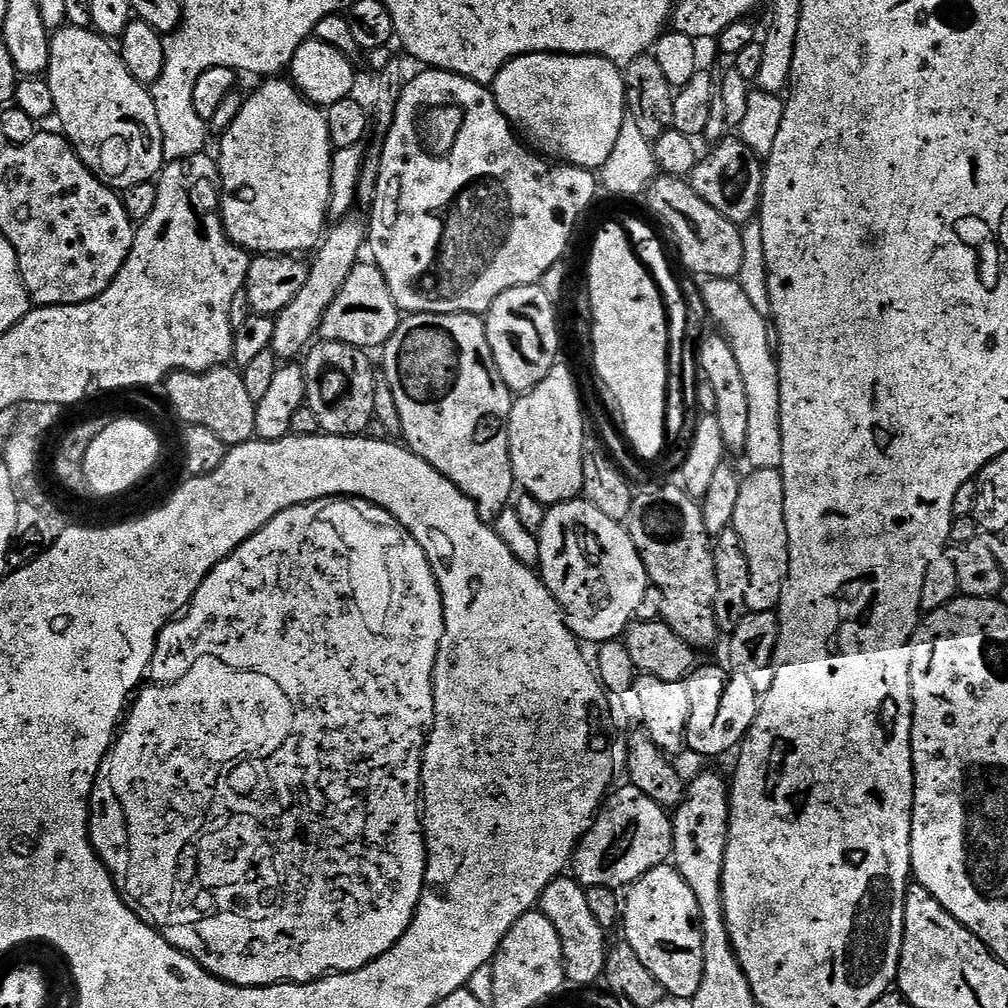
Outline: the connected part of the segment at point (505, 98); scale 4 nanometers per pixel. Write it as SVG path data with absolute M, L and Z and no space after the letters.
M531 52L529 56L519 56L497 74L490 85L490 91L495 96L502 115L521 133L528 132L533 145L541 144L549 157L565 164L574 164L577 168L600 170L604 167L618 142L626 115L625 73L615 62L599 54Z

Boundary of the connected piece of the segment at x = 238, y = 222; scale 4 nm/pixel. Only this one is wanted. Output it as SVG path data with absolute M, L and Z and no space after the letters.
M268 78L264 85L257 90L253 96L249 95L245 99L242 110L234 118L234 122L223 133L220 140L220 156L218 155L218 172L222 177L222 188L228 193L222 196L222 219L224 221L224 231L235 244L239 244L245 250L251 250L256 254L304 254L307 248L315 249L321 243L325 235L326 227L329 223L328 204L334 195L334 177L332 166L334 163L334 145L332 142L332 132L328 128L328 117L317 105L312 104L305 97L304 93L296 87L295 83L288 84L284 78Z

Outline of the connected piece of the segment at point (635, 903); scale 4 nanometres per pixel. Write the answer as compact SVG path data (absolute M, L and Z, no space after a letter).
M665 862L651 868L642 879L627 889L622 900L622 929L632 952L637 956L639 967L653 976L668 996L677 996L684 1002L691 1002L698 994L698 986L702 984L704 973L704 951L702 950L702 934L700 921L689 887L671 863Z

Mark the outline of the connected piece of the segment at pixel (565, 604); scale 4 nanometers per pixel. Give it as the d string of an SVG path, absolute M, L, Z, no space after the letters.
M577 498L553 504L545 511L538 539L540 539L538 575L550 590L550 594L554 594L554 598L564 609L565 617L571 624L573 632L581 641L593 640L593 645L596 646L623 637L623 632L627 633L630 625L637 619L638 608L650 585L644 560L627 527L621 521L602 514L602 510L598 510L598 506L594 506L591 500Z

